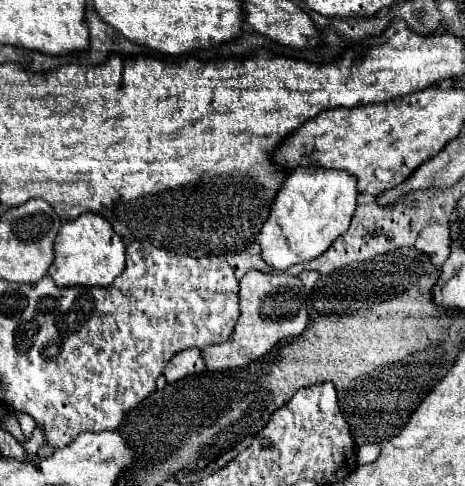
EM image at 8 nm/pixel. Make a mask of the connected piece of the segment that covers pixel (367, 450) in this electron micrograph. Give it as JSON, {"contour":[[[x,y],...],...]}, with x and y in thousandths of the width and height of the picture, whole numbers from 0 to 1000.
{"contour":[[[774,914],[766,918],[766,951],[770,955],[796,955],[813,942],[817,918],[813,914]]]}

